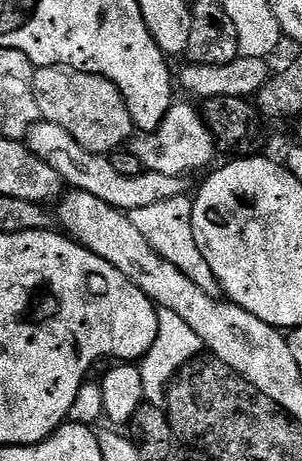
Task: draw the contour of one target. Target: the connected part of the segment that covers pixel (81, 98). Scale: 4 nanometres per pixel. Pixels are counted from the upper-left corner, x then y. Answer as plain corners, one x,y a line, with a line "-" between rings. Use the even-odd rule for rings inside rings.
57,65
38,67
34,70
34,94
39,118
48,124
64,127
84,151
109,155
121,150
125,146
122,144
135,136
134,120
128,115
124,95
100,75

